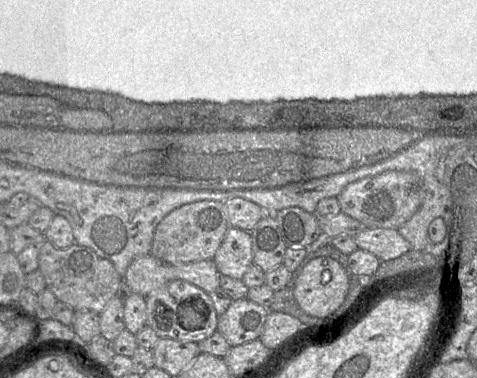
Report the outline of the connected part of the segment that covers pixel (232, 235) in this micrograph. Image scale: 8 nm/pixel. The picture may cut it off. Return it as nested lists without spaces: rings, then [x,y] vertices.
[[[229,226],[213,261],[220,275],[241,279],[252,264],[249,231]]]

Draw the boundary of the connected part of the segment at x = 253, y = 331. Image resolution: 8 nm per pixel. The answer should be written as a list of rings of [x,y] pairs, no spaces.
[[[242,298],[232,300],[227,310],[218,316],[217,331],[230,347],[259,339],[269,309]]]

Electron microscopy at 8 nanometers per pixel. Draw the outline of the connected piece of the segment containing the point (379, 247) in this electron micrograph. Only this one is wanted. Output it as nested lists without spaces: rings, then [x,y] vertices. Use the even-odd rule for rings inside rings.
[[[366,228],[354,236],[354,240],[359,249],[374,254],[381,261],[395,259],[412,249],[398,229]]]

